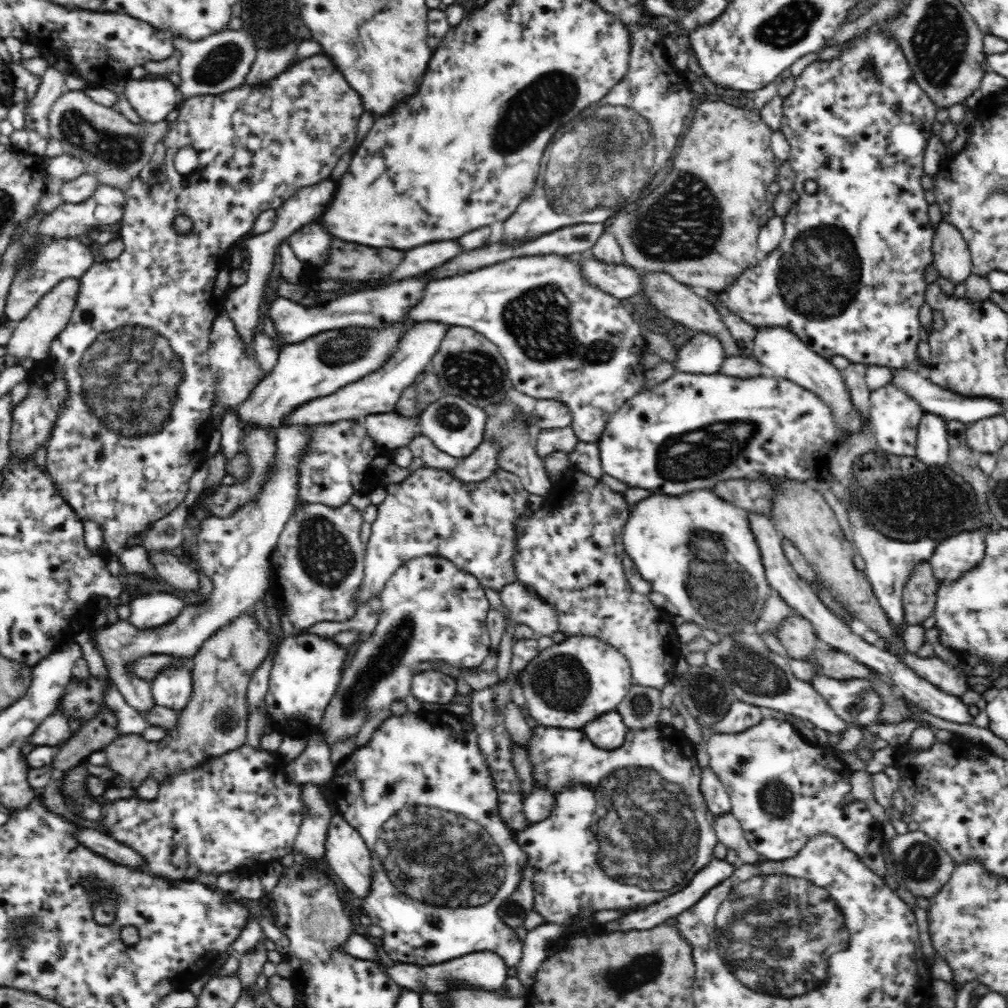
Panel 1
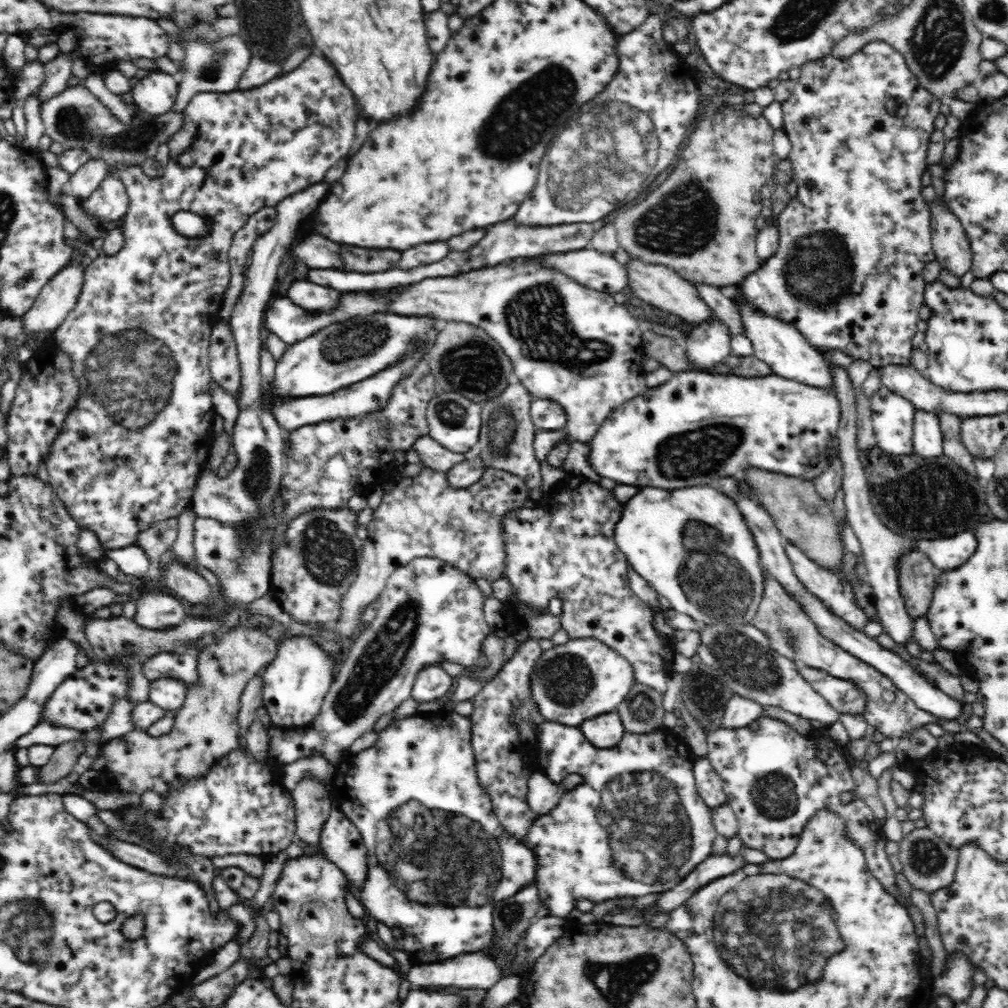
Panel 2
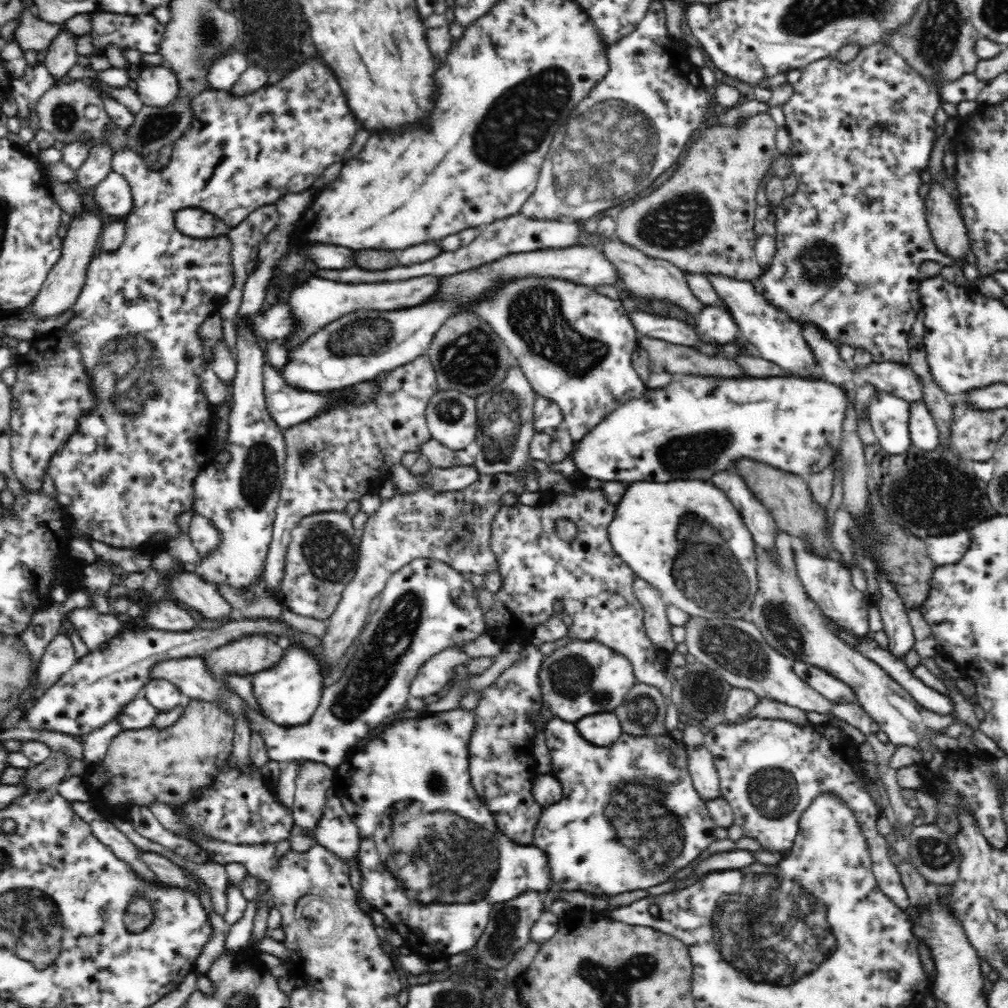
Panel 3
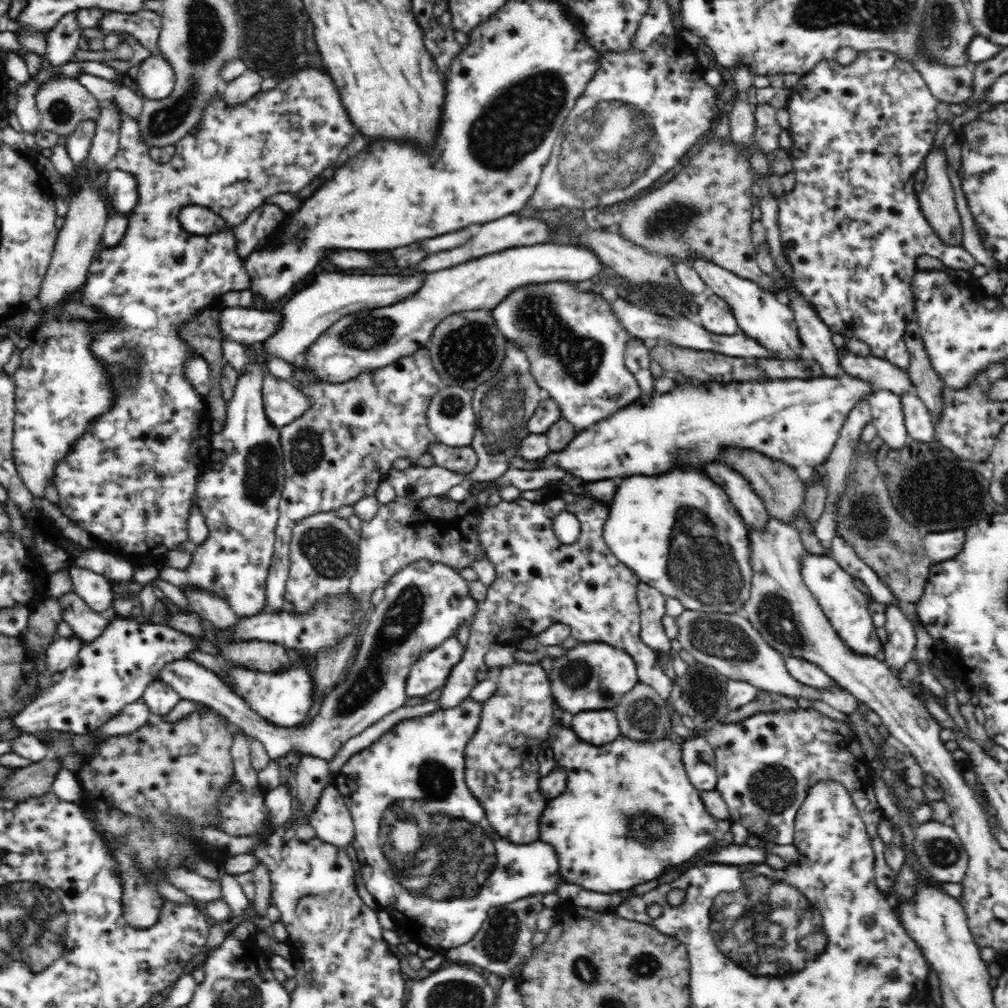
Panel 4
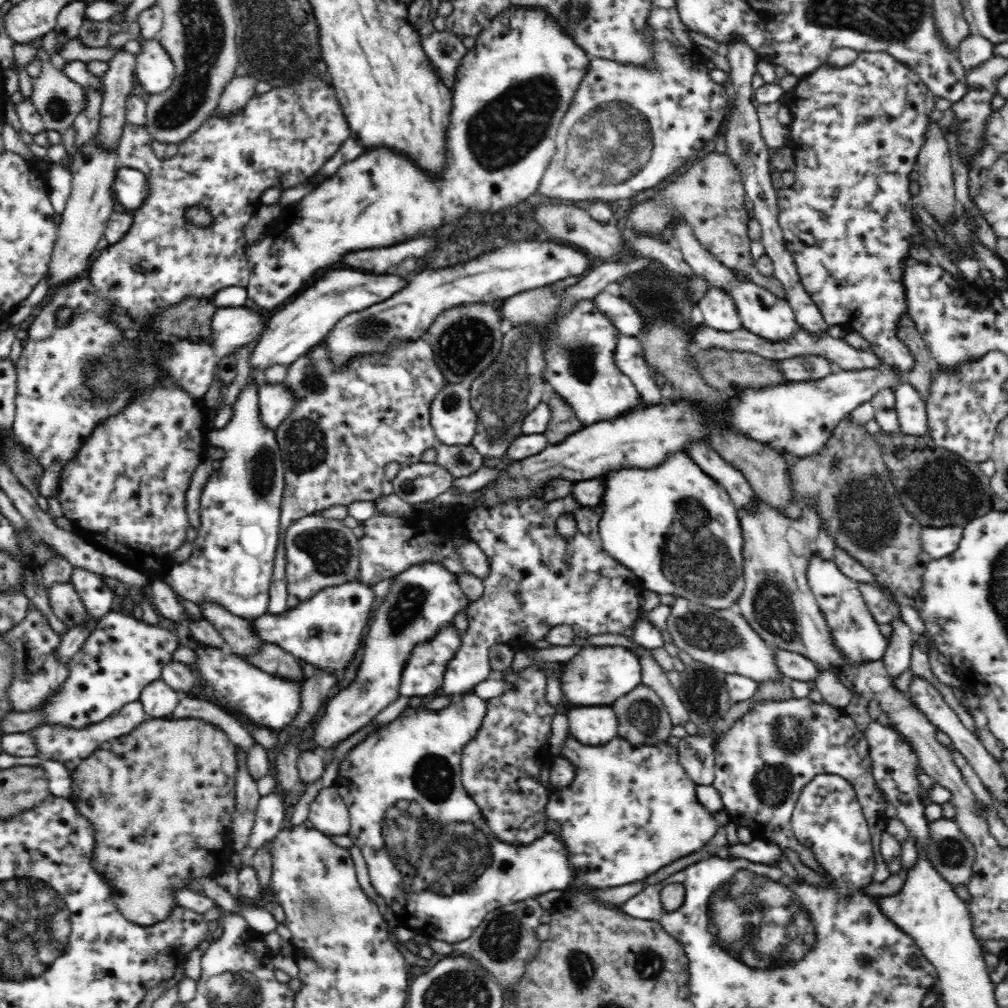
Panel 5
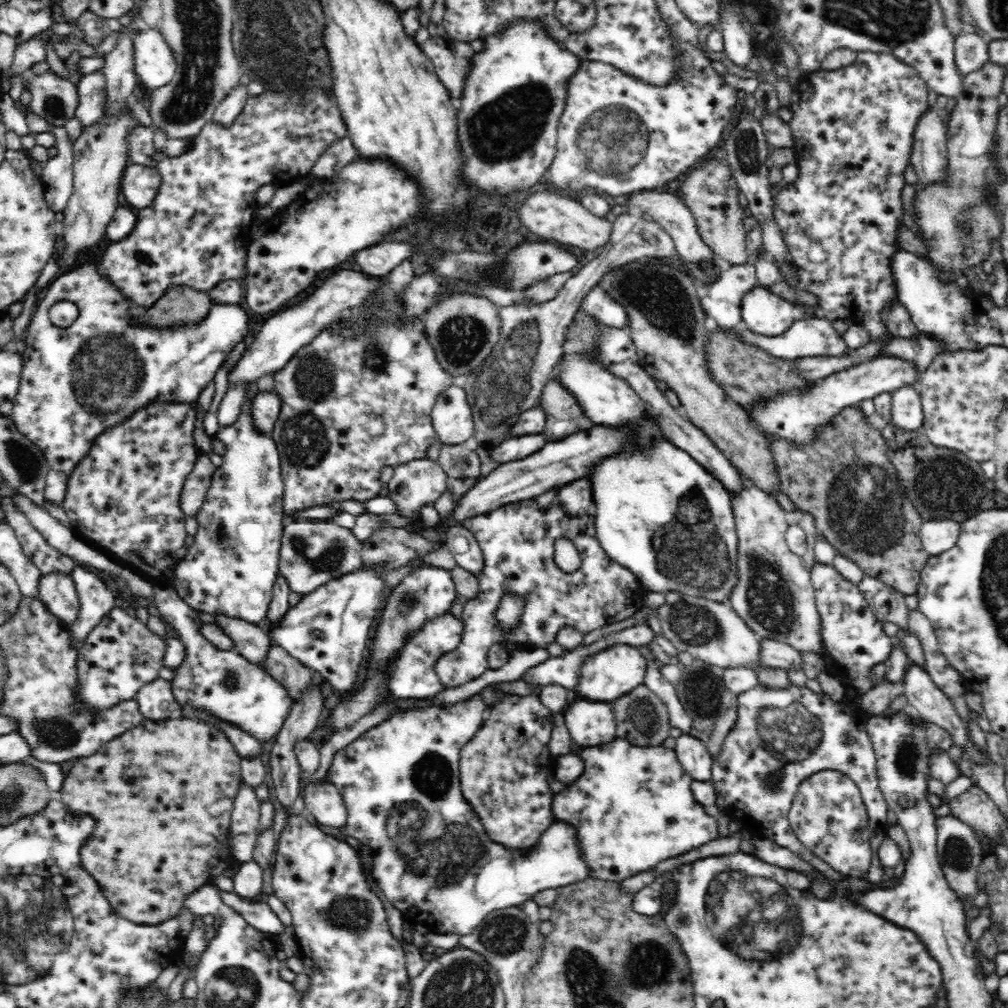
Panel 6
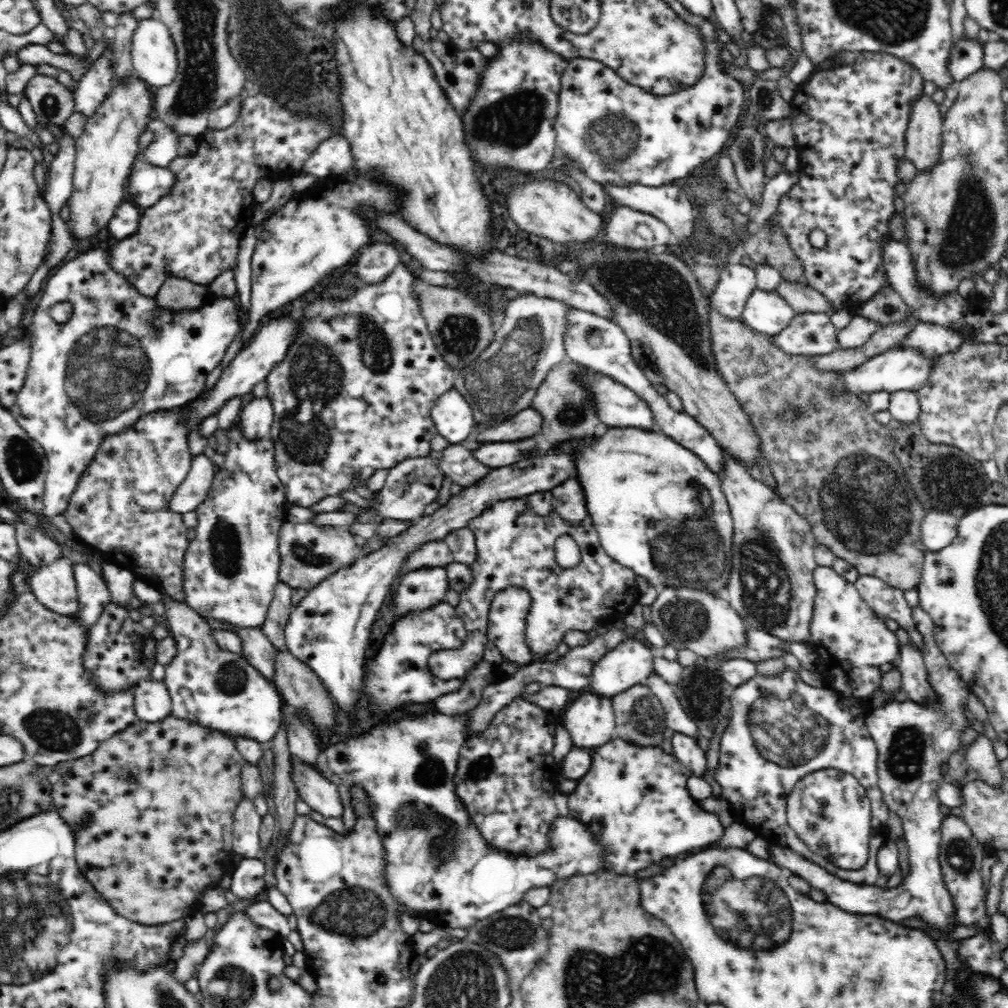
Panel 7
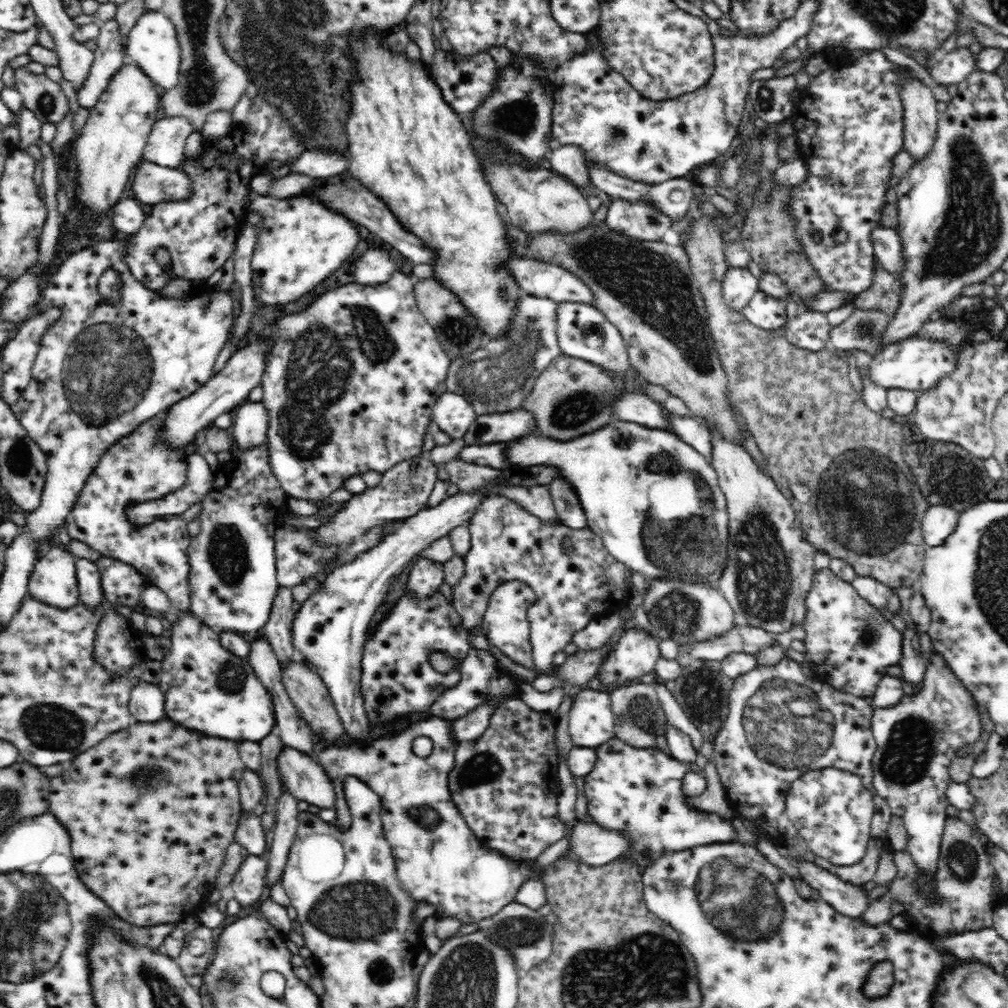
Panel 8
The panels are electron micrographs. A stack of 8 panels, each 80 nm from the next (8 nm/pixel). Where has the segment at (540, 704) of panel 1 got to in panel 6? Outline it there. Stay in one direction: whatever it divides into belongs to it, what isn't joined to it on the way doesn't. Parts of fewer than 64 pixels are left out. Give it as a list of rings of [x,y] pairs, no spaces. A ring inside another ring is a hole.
[[[616,643],[583,660],[579,679],[573,691],[582,699],[588,698],[593,699],[594,702],[611,703],[643,684],[647,662],[636,646]]]

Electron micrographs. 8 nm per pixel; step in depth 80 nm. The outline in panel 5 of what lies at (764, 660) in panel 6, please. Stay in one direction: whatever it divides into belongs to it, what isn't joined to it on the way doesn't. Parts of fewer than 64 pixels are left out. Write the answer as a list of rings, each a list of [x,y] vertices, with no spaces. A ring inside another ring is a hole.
[[[775,647],[772,648],[772,651],[774,651],[774,657],[776,657],[778,669],[789,679],[802,680],[802,682],[810,680],[812,682],[820,676],[820,667],[808,657]]]

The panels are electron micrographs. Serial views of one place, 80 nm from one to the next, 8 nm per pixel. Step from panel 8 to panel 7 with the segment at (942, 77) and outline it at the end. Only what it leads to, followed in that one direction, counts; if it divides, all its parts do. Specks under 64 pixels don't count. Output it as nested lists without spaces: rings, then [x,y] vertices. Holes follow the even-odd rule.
[[[963,36],[953,44],[948,58],[948,77],[961,81],[981,68],[984,68],[984,49],[978,39]]]

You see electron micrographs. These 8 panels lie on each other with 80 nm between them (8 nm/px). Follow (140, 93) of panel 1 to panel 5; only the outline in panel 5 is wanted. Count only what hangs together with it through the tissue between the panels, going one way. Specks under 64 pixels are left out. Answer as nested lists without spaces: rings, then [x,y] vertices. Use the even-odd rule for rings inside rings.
[[[148,38],[135,61],[137,81],[148,94],[160,94],[172,86],[176,76],[173,59],[158,39]]]

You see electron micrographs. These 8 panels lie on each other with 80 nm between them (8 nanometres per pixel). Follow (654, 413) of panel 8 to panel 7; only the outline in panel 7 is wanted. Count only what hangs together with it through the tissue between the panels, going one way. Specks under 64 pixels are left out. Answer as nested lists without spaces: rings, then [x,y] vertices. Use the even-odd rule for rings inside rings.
[[[600,372],[580,374],[580,381],[595,394],[596,413],[602,419],[602,428],[636,426],[646,430],[656,428],[653,409],[641,396],[613,378]]]

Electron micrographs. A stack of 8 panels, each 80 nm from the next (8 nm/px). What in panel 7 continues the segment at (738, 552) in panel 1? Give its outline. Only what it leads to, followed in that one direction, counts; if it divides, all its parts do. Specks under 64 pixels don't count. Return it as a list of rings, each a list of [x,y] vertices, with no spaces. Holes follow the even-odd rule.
[[[608,427],[602,428],[596,436],[598,434],[600,438],[582,439],[594,442],[582,446],[572,461],[576,466],[574,476],[580,481],[586,497],[588,516],[606,554],[646,578],[653,587],[668,584],[698,587],[723,595],[726,570],[730,570],[728,558],[734,530],[719,475],[692,450],[657,428]]]

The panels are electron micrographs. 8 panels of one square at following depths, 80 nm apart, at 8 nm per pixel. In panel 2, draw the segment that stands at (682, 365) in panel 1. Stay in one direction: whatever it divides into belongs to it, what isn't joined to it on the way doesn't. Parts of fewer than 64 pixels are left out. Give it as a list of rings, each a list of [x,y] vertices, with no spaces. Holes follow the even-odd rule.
[[[712,316],[710,321],[694,327],[683,344],[694,367],[716,367],[733,354],[732,337],[730,328]]]

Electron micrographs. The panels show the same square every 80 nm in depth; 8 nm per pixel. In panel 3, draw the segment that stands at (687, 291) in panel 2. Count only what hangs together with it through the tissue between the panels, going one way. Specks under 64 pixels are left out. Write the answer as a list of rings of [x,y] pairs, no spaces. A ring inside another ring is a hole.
[[[606,242],[602,246],[602,254],[614,266],[615,272],[620,278],[621,289],[626,296],[642,296],[642,298],[668,302],[668,304],[683,308],[694,317],[702,312],[705,304],[692,293],[692,289],[688,287],[686,275],[677,266],[674,266],[674,263],[665,259],[650,258],[644,251],[624,242]]]

